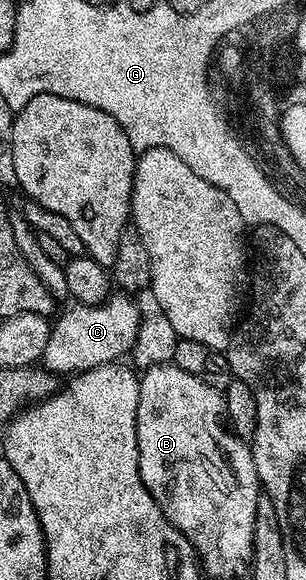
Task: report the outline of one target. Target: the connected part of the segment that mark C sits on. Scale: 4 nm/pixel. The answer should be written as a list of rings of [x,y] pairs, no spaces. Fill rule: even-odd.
[[[112,294],[102,304],[72,303],[70,307],[63,313],[60,311],[51,324],[49,342],[45,342],[41,361],[48,372],[74,374],[102,364],[114,364],[134,349],[139,329],[139,306],[130,295]]]

